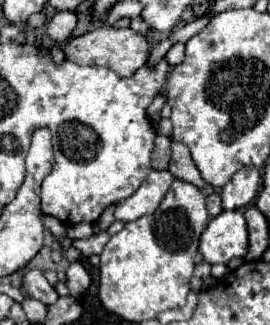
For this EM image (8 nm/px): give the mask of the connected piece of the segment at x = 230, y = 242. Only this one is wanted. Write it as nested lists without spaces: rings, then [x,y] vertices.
[[[222,211],[210,219],[200,237],[200,253],[206,263],[228,263],[234,257],[244,257],[248,249],[248,231],[244,211]]]

